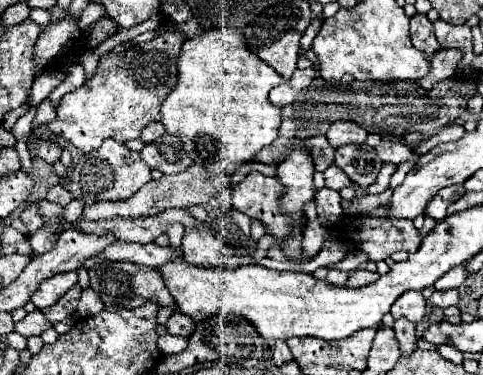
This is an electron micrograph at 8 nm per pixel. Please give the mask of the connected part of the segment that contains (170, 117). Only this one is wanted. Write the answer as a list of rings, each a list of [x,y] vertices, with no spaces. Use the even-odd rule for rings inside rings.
[[[209,30],[197,38],[189,38],[183,44],[179,58],[179,76],[177,86],[161,104],[161,122],[165,130],[177,136],[193,164],[205,166],[209,174],[215,174],[215,150],[223,146],[223,160],[233,166],[253,162],[263,146],[271,144],[277,138],[281,124],[281,108],[269,102],[269,90],[283,82],[283,78],[255,54],[251,54],[243,42],[241,32],[237,30]]]

